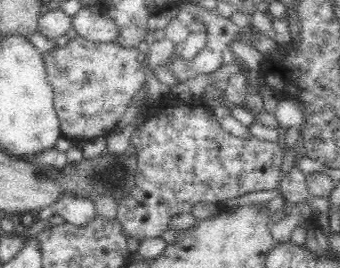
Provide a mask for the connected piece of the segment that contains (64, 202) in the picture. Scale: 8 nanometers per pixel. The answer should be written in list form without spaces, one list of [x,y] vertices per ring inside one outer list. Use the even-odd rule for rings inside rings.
[[[62,196],[56,204],[42,208],[36,212],[36,221],[48,220],[50,217],[61,216],[67,224],[88,228],[92,220],[96,220],[95,206],[90,200],[78,196]]]

